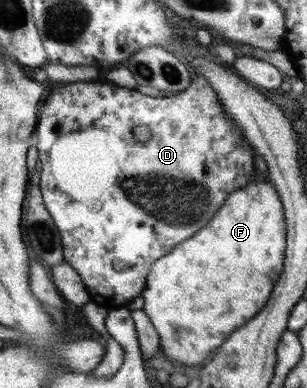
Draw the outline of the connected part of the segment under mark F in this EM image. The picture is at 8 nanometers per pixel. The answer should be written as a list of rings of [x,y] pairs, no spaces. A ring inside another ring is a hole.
[[[254,179],[244,187],[232,190],[224,207],[216,213],[216,217],[212,217],[206,227],[202,227],[194,237],[186,239],[152,265],[142,301],[144,313],[150,317],[160,335],[162,355],[171,362],[180,361],[183,367],[204,363],[208,355],[218,349],[234,329],[242,327],[244,321],[255,317],[267,304],[274,283],[282,273],[287,243],[285,225],[285,213],[277,189],[272,183],[264,180],[258,183]]]

